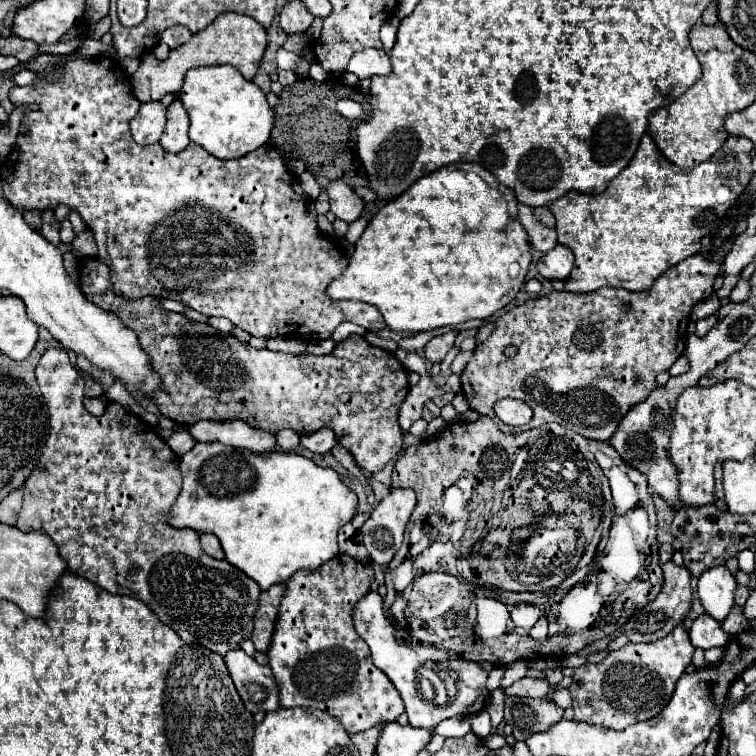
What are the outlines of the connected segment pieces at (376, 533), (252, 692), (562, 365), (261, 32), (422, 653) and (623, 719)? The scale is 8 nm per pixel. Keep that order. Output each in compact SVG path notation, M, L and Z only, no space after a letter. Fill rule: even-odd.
M391 490L363 524L363 544L373 562L387 566L403 542L403 532L415 508L415 492Z
M241 648L227 652L223 660L249 712L273 712L279 708L279 692L269 666L257 664Z
M701 254L685 258L677 266L669 268L649 290L629 292L623 288L601 288L591 294L573 292L549 292L527 300L521 306L511 308L497 318L493 334L475 348L469 364L461 374L461 390L469 406L481 416L497 420L495 424L505 434L519 434L547 422L557 422L567 430L573 430L591 440L609 440L617 430L621 418L639 402L643 402L655 388L655 376L667 372L671 364L685 354L687 344L687 320L691 308L713 294L715 278L721 274L721 262L707 262ZM515 344L519 348L515 358L507 358L503 348ZM501 398L517 398L533 408L533 418L525 426L507 426L495 412L493 404Z
M225 12L217 16L213 24L193 34L189 42L171 50L165 60L157 60L151 52L143 54L139 70L133 74L131 90L139 102L161 100L165 94L179 94L187 70L199 66L213 66L213 64L229 64L237 68L245 80L253 80L265 48L267 48L267 30L257 20L253 20L251 16Z
M377 592L365 594L353 608L353 624L357 634L369 644L373 664L387 674L405 702L405 714L413 728L433 728L441 720L453 716L471 716L485 708L489 692L485 690L487 672L477 664L461 658L447 658L439 648L407 648L401 646L393 632L393 620L385 618L383 598Z
M677 626L671 634L657 642L633 644L613 650L599 664L583 664L575 668L573 682L569 686L573 696L575 720L587 724L601 724L613 730L625 730L635 722L657 716L671 700L675 682L683 676L693 658L693 644L683 626Z

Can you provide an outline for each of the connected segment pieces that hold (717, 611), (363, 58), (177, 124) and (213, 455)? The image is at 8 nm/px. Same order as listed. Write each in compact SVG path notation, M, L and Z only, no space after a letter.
M713 566L701 574L697 594L705 612L721 622L735 604L735 588L733 574L725 566Z
M361 50L355 52L347 64L347 72L357 74L359 78L373 78L385 76L391 72L391 60L385 50Z
M175 98L171 102L171 106L167 108L167 126L159 140L161 146L167 152L181 152L191 142L187 136L187 128L189 128L189 116L187 116L181 100Z
M197 442L179 460L183 486L169 510L167 524L179 530L193 528L199 534L215 534L227 562L255 580L261 590L287 582L297 570L315 570L337 556L337 532L357 512L355 492L341 482L335 470L321 468L313 460L293 452L255 454L221 442Z

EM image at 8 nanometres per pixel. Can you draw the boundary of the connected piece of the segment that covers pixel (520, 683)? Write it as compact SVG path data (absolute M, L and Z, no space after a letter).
M521 678L513 682L509 688L505 688L505 698L509 696L529 696L529 698L543 698L549 692L549 682L539 678Z

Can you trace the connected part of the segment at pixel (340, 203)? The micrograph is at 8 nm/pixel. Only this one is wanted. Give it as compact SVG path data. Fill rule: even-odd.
M333 180L329 184L327 192L329 192L329 200L331 200L331 212L339 220L351 224L363 214L365 202L359 196L355 196L355 192L343 180Z

